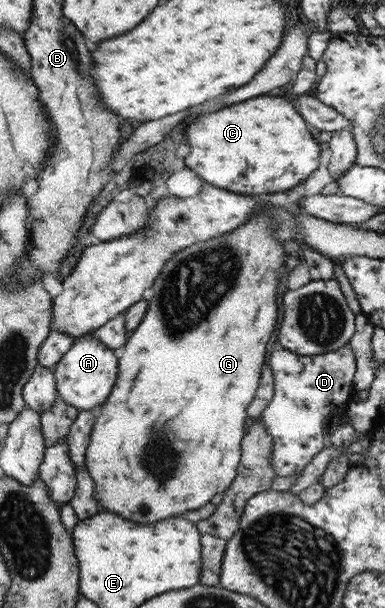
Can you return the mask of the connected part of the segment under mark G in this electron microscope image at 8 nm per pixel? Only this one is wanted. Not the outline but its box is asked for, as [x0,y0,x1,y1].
[85,209,283,525]

